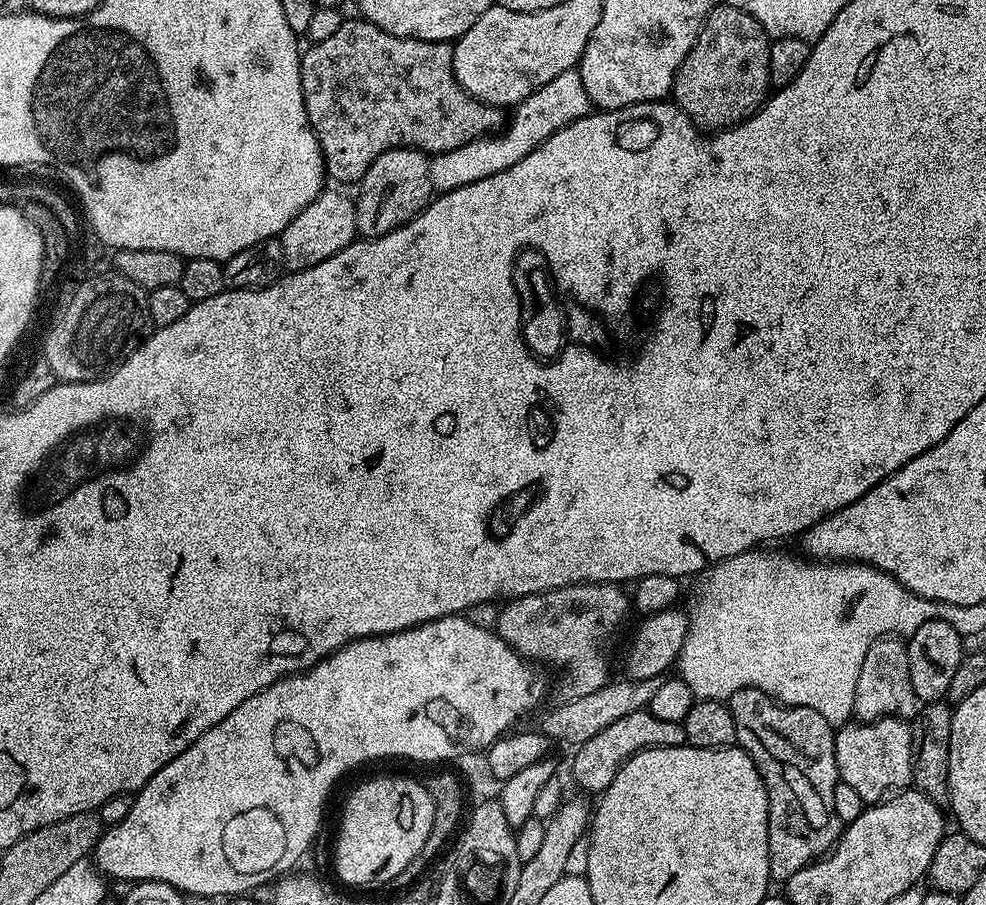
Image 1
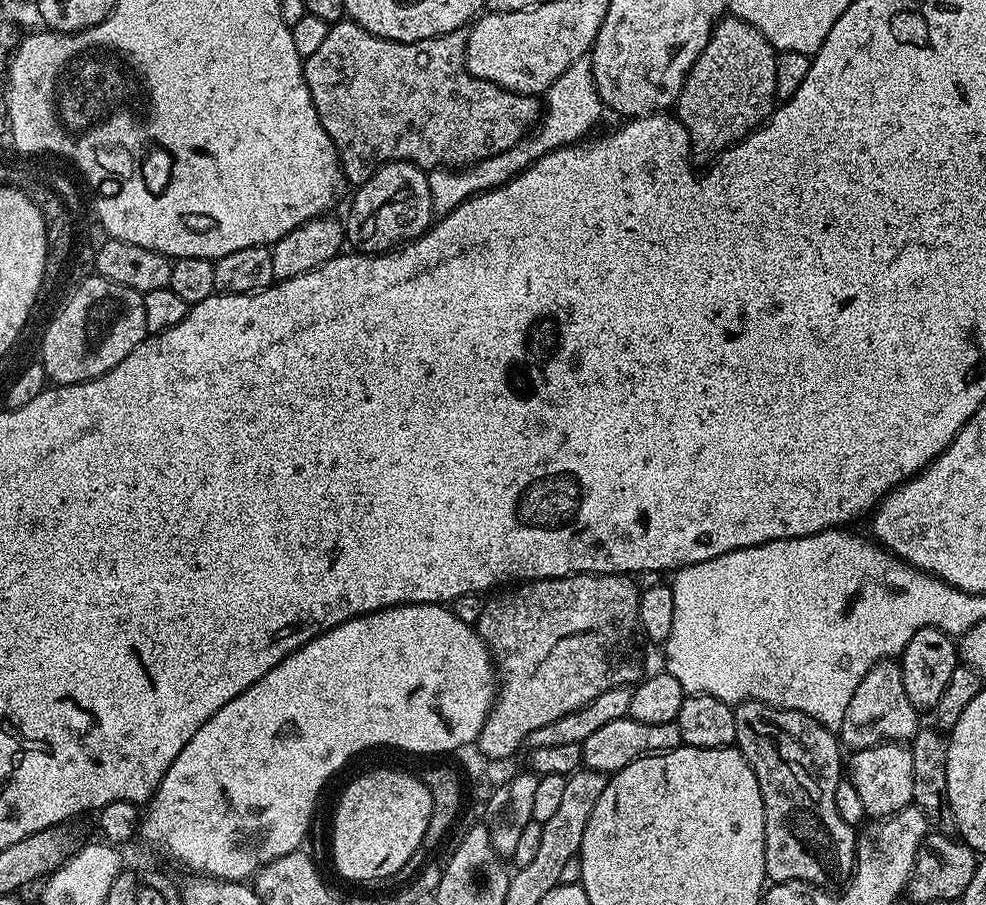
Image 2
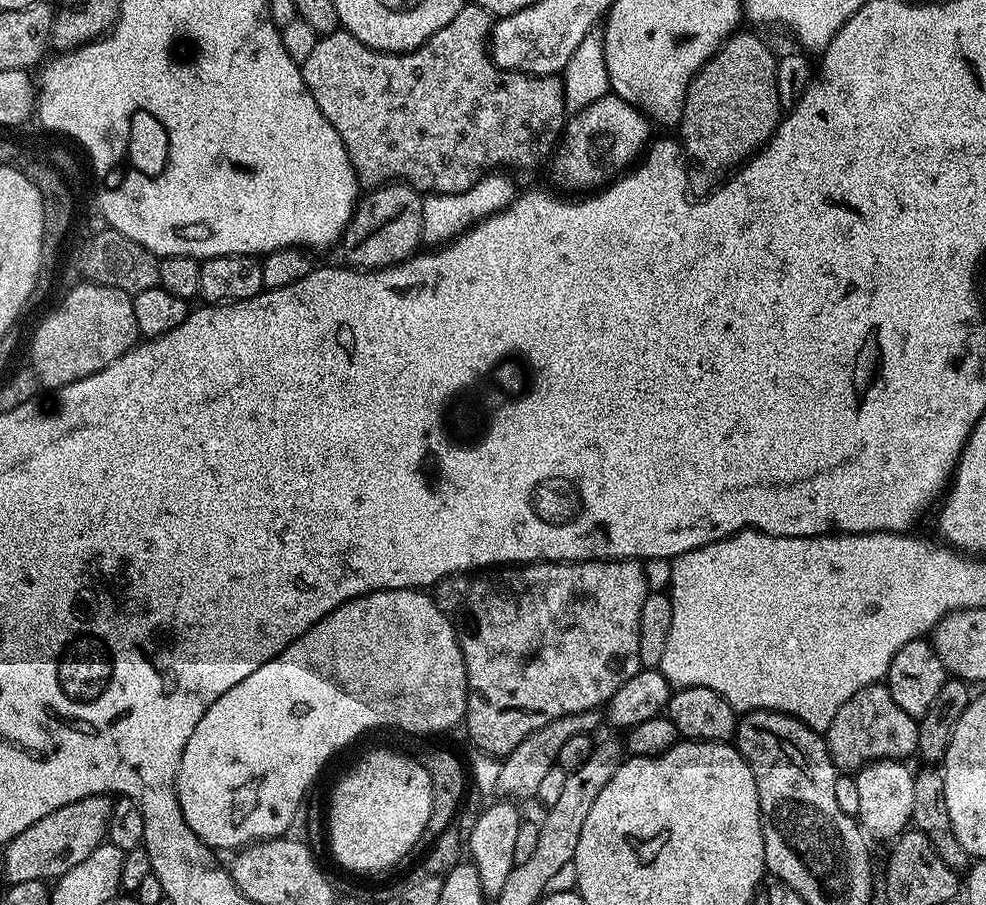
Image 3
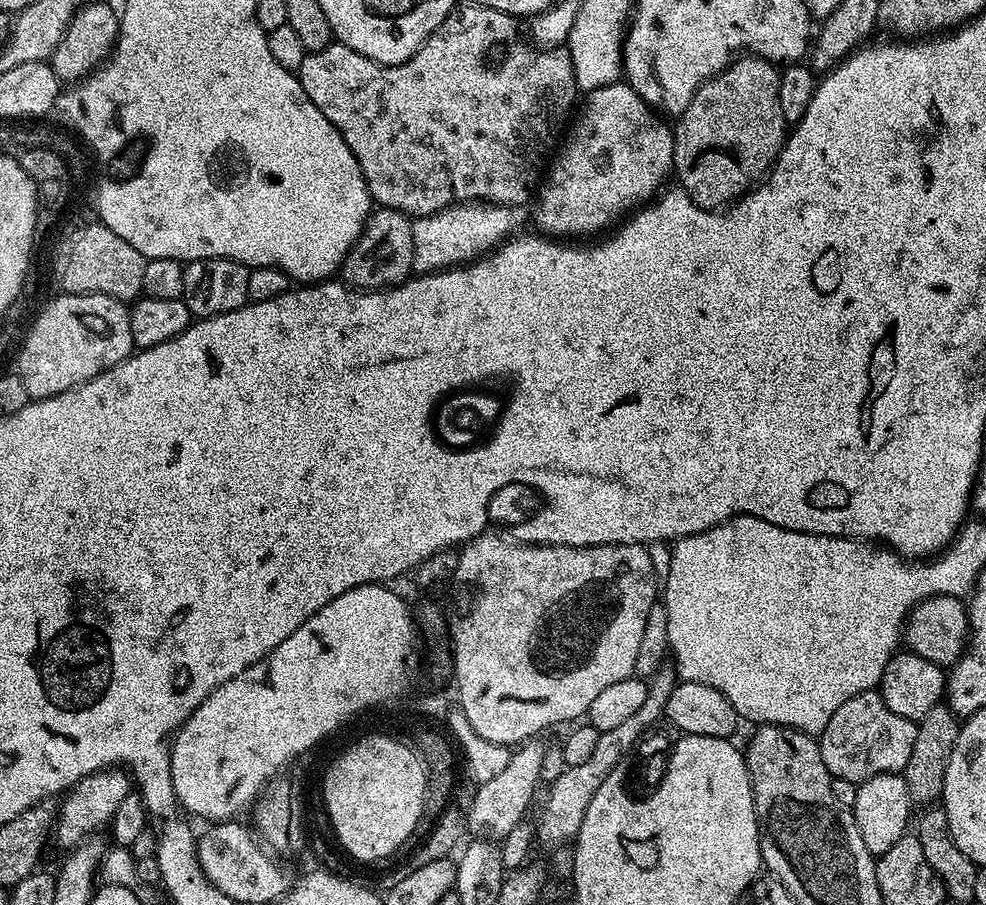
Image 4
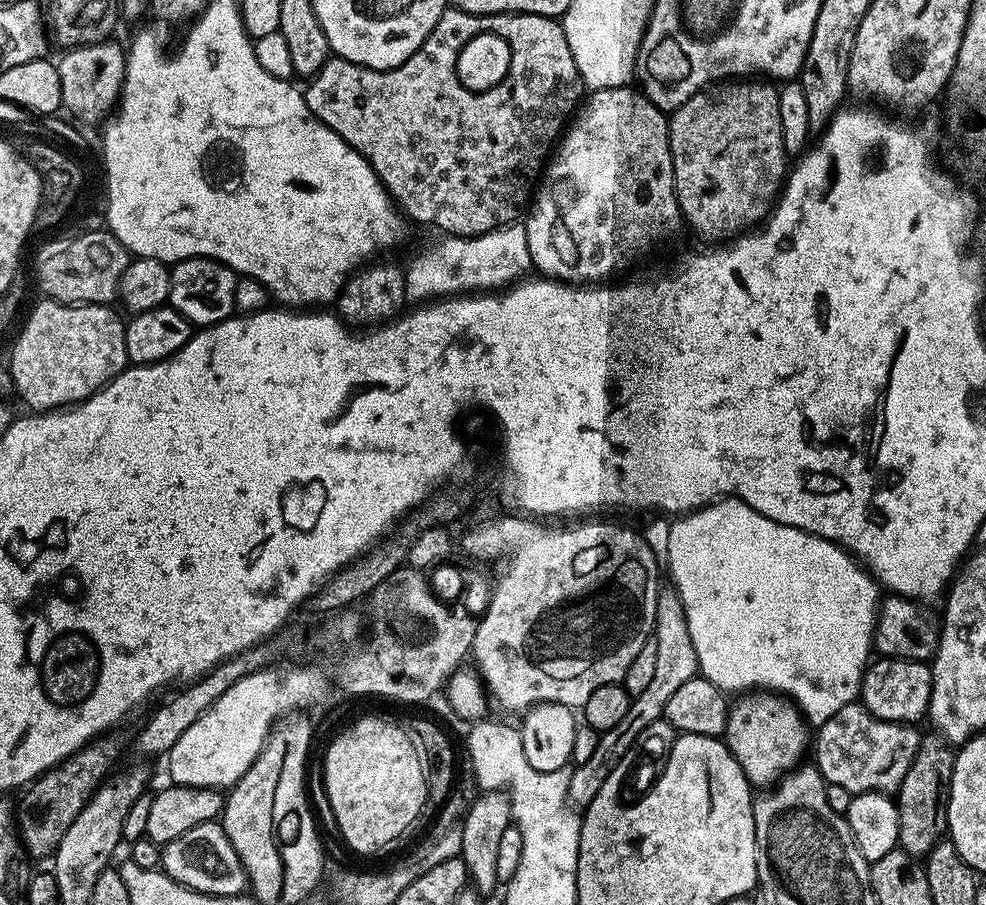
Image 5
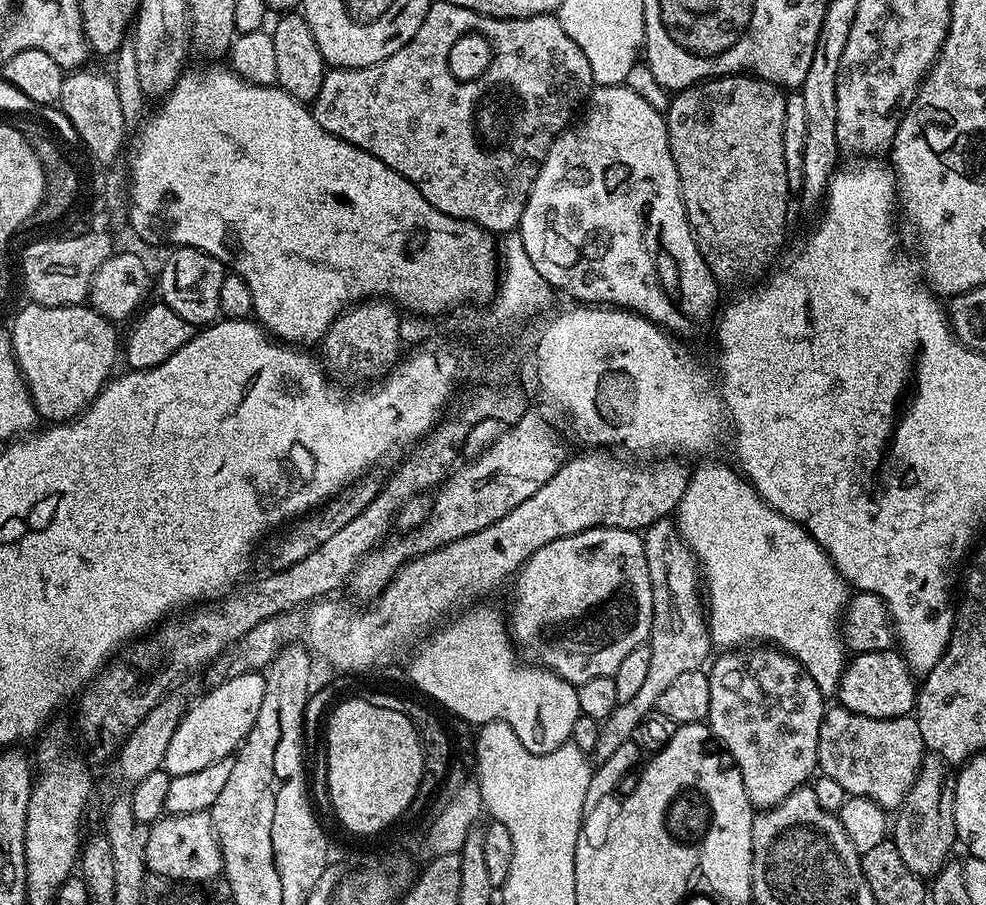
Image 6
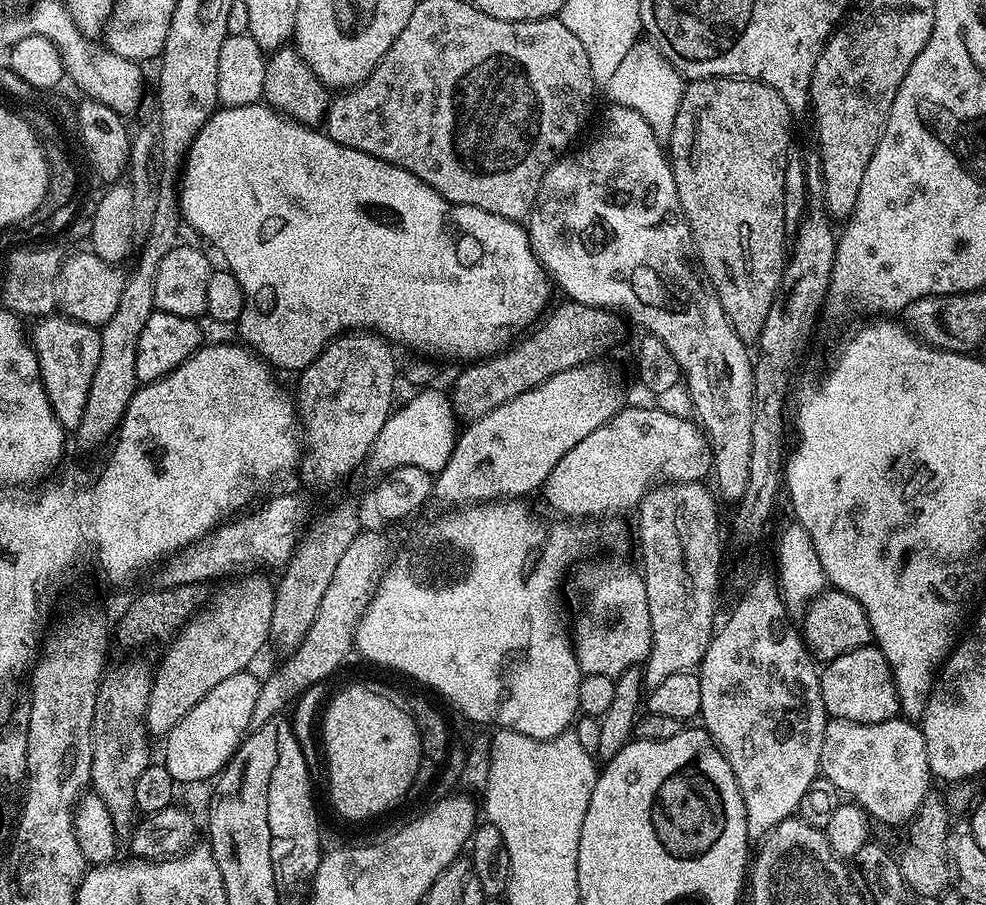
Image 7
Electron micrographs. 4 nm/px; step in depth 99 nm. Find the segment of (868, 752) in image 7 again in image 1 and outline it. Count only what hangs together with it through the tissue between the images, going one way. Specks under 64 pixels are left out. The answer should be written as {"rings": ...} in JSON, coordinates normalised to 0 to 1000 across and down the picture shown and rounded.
{"rings":[[[894,705],[880,715],[874,727],[874,740],[870,740],[870,758],[866,762],[864,786],[872,798],[898,796],[901,791],[928,792],[931,775],[927,758],[923,758],[923,727],[920,710],[916,706]]]}

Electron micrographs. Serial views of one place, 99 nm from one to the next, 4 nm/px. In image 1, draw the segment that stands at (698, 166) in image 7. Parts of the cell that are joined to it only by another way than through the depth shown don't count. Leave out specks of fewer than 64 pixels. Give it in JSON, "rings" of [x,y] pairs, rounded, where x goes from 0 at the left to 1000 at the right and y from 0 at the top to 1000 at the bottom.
{"rings":[[[736,2],[727,3],[720,17],[714,19],[714,28],[710,30],[710,36],[700,60],[696,60],[692,73],[686,80],[680,103],[686,118],[691,119],[711,144],[745,141],[754,133],[761,131],[781,105],[780,48],[779,36],[764,18]]]}

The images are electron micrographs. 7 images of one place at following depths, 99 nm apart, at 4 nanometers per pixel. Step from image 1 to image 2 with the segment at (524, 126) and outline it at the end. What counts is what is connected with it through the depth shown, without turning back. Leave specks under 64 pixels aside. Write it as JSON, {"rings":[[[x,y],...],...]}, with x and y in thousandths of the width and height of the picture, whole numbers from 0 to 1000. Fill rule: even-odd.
{"rings":[[[593,64],[583,66],[568,85],[556,96],[554,118],[546,140],[534,152],[524,157],[517,166],[492,177],[486,177],[474,186],[440,186],[434,190],[436,201],[436,223],[439,235],[449,236],[460,232],[469,223],[473,223],[485,212],[495,212],[498,208],[509,206],[515,199],[520,199],[527,190],[531,190],[546,175],[558,170],[576,159],[591,156],[596,146],[609,133],[609,124],[614,117],[609,112],[609,105],[602,91],[600,67]],[[596,146],[596,147],[595,147]]]}

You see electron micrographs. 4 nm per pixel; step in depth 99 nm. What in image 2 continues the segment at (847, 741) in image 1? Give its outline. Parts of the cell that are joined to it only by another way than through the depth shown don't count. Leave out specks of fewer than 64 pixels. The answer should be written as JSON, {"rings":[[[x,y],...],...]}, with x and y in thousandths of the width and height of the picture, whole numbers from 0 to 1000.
{"rings":[[[902,820],[899,822],[887,822],[881,827],[869,827],[863,832],[864,841],[859,841],[858,860],[870,873],[874,881],[874,891],[876,901],[880,904],[896,904],[898,902],[907,902],[915,894],[925,888],[925,878],[927,877],[927,838],[923,838],[923,825],[913,820]]]}

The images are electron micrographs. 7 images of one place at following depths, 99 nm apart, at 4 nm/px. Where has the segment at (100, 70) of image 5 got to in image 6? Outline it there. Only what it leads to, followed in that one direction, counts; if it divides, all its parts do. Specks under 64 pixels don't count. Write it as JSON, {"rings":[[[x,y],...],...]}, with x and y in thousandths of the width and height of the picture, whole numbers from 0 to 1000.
{"rings":[[[86,73],[76,80],[70,80],[63,91],[63,104],[59,112],[60,123],[64,125],[64,131],[68,140],[72,143],[81,154],[84,166],[86,165],[90,173],[102,177],[110,177],[117,182],[121,178],[122,167],[126,164],[126,149],[128,143],[126,139],[126,127],[124,126],[124,113],[118,98],[117,87],[105,80],[96,80],[93,73]]]}

